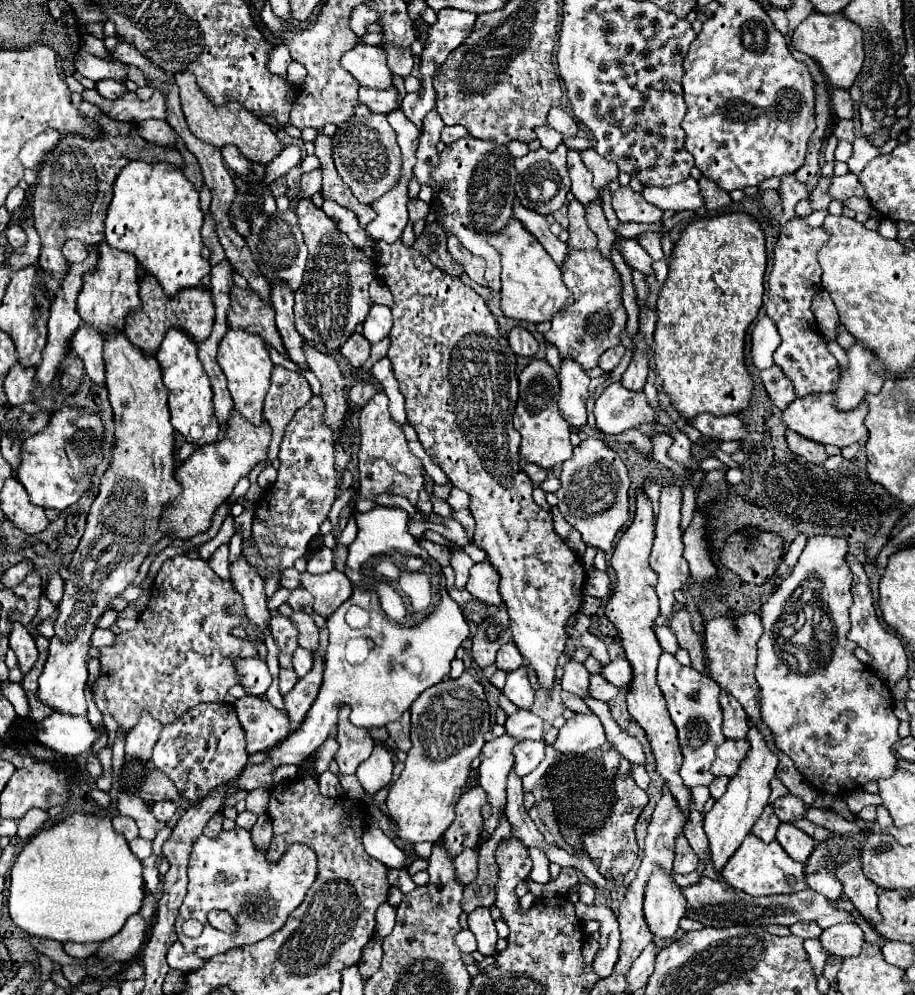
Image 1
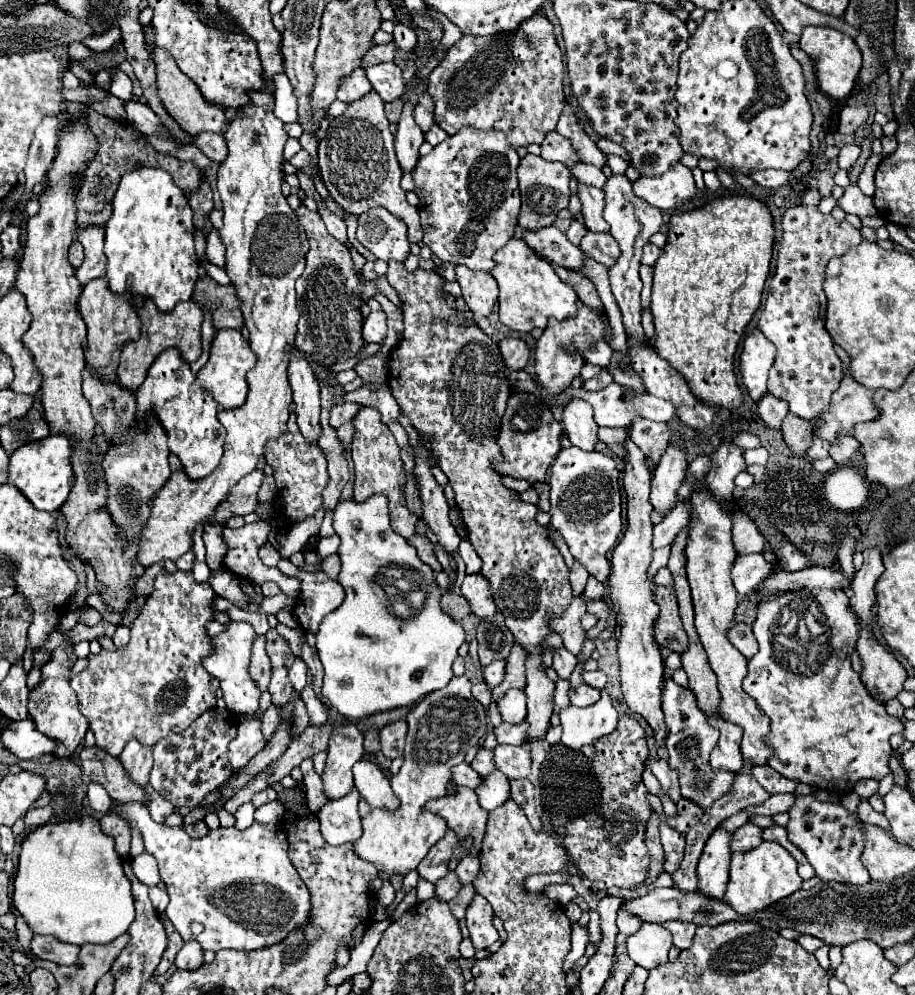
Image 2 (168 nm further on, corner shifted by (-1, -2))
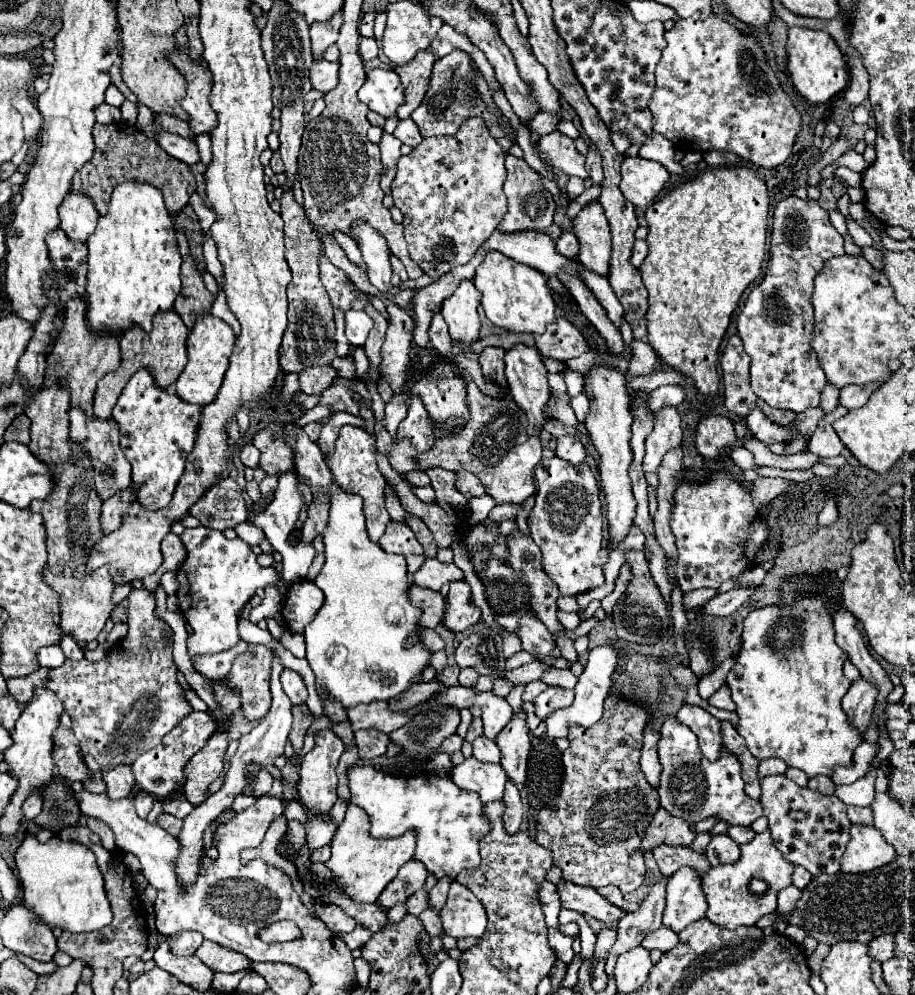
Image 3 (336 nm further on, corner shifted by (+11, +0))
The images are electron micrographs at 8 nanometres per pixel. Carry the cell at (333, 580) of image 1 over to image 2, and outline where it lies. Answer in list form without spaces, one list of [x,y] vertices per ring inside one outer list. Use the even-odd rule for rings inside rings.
[[[282,558],[278,562],[278,568],[284,574],[294,576],[294,578],[300,580],[302,590],[300,590],[298,602],[294,604],[294,616],[306,632],[314,634],[320,626],[320,620],[326,614],[334,612],[340,606],[340,602],[344,600],[344,588],[336,580],[324,576],[322,572],[312,574],[312,572],[298,570],[286,558]]]

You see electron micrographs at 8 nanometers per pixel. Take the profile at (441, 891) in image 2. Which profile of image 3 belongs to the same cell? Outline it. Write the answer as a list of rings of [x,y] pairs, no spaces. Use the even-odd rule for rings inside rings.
[[[420,888],[418,892],[414,892],[414,894],[408,898],[408,914],[418,916],[418,914],[424,912],[426,908],[428,908],[428,890],[426,890],[426,888]]]

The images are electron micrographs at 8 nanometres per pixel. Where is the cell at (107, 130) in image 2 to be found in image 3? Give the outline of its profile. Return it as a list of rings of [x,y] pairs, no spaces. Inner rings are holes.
[[[130,122],[120,124],[96,124],[96,152],[90,162],[86,162],[80,172],[74,176],[74,192],[88,194],[88,198],[94,202],[100,216],[106,214],[110,204],[110,194],[116,184],[126,180],[144,180],[154,184],[162,190],[164,202],[168,206],[170,214],[180,212],[190,196],[196,192],[196,180],[188,164],[182,160],[176,160],[168,156],[156,140],[148,138],[144,132],[140,132]]]

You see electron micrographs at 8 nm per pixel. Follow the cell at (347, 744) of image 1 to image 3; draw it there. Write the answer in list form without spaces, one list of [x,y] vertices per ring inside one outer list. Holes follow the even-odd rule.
[[[322,730],[314,736],[314,748],[304,756],[300,768],[298,792],[300,800],[314,812],[328,812],[336,796],[336,766],[344,752],[344,742],[330,730]]]

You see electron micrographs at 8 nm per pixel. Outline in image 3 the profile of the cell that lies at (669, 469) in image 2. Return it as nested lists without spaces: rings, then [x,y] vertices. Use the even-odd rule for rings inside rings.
[[[666,406],[656,412],[654,430],[646,440],[646,456],[642,462],[644,472],[658,472],[660,460],[672,448],[678,448],[682,442],[682,428],[680,428],[680,414],[676,408]]]

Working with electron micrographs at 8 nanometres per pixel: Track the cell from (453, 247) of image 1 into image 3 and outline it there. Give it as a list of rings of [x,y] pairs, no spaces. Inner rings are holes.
[[[462,280],[454,292],[442,304],[442,316],[448,324],[450,336],[470,344],[478,338],[480,318],[476,308],[480,306],[480,292],[472,280]]]

